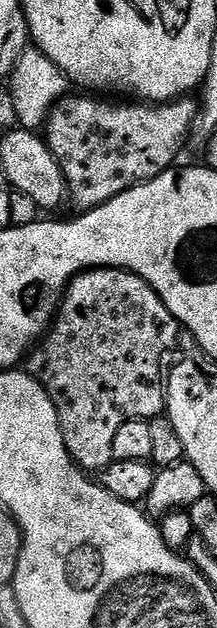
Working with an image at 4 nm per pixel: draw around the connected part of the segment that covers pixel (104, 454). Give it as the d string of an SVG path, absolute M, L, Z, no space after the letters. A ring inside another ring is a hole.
M104 267L92 271L84 271L70 280L70 285L66 289L65 296L60 304L60 310L57 312L52 326L47 330L41 342L29 352L28 363L30 359L30 367L28 366L28 374L46 390L52 405L56 405L60 429L64 433L64 445L68 449L70 456L74 458L74 462L83 471L87 473L105 471L106 466L112 461L110 442L116 437L120 425L124 425L130 419L149 420L153 416L161 415L165 412L166 388L164 386L164 367L162 371L162 354L165 353L166 347L172 346L177 341L178 331L180 332L180 324L168 309L168 305L164 305L164 301L160 301L160 297L152 289L152 285L148 285L148 281L144 281L138 275L133 275L131 271L117 271L115 267Z

